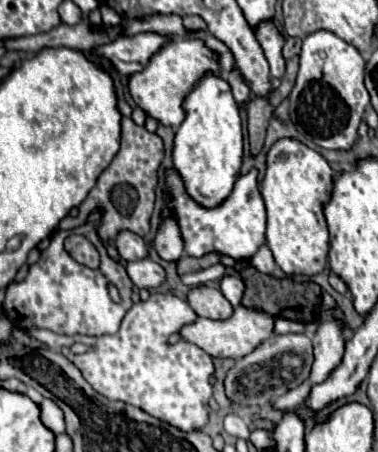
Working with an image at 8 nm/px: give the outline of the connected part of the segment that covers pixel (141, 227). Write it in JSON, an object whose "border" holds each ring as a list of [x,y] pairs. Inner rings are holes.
{"border":[[[122,118],[122,140],[120,140],[120,150],[118,154],[114,156],[114,160],[110,162],[110,166],[100,174],[96,186],[90,190],[88,198],[80,204],[78,210],[79,213],[76,217],[67,216],[64,220],[60,221],[58,228],[60,230],[71,230],[80,224],[84,224],[88,220],[88,216],[92,212],[102,212],[102,218],[100,218],[100,226],[98,226],[98,236],[104,240],[104,242],[110,242],[120,230],[130,230],[142,238],[150,236],[150,230],[152,230],[152,214],[154,214],[154,206],[156,206],[156,188],[158,188],[158,166],[162,162],[162,156],[164,156],[164,146],[162,146],[162,140],[156,136],[156,134],[150,134],[146,128],[142,126],[136,126],[130,118]],[[116,184],[132,184],[138,192],[138,204],[134,208],[132,214],[128,216],[122,216],[112,200],[110,200],[110,192],[112,192],[112,186]]]}

